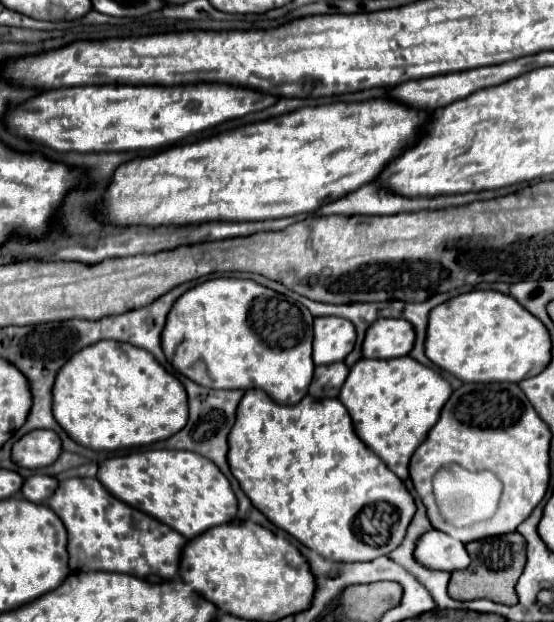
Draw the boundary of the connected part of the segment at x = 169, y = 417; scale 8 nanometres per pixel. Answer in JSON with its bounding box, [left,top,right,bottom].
[53,341,187,451]

